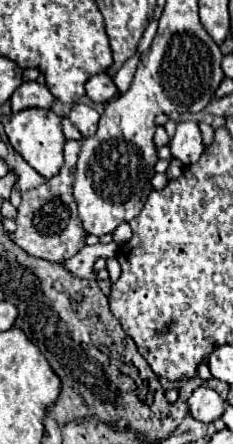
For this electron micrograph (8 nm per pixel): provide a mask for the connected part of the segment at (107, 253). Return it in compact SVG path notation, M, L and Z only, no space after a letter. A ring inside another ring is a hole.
M98 243L98 245L92 245L92 247L82 247L72 259L68 259L68 261L64 263L64 267L66 267L72 275L76 275L76 277L96 279L96 273L94 273L94 269L92 269L94 261L96 261L98 257L104 257L104 259L114 257L114 255L116 255L116 249L118 249L116 243L110 243L110 245Z

